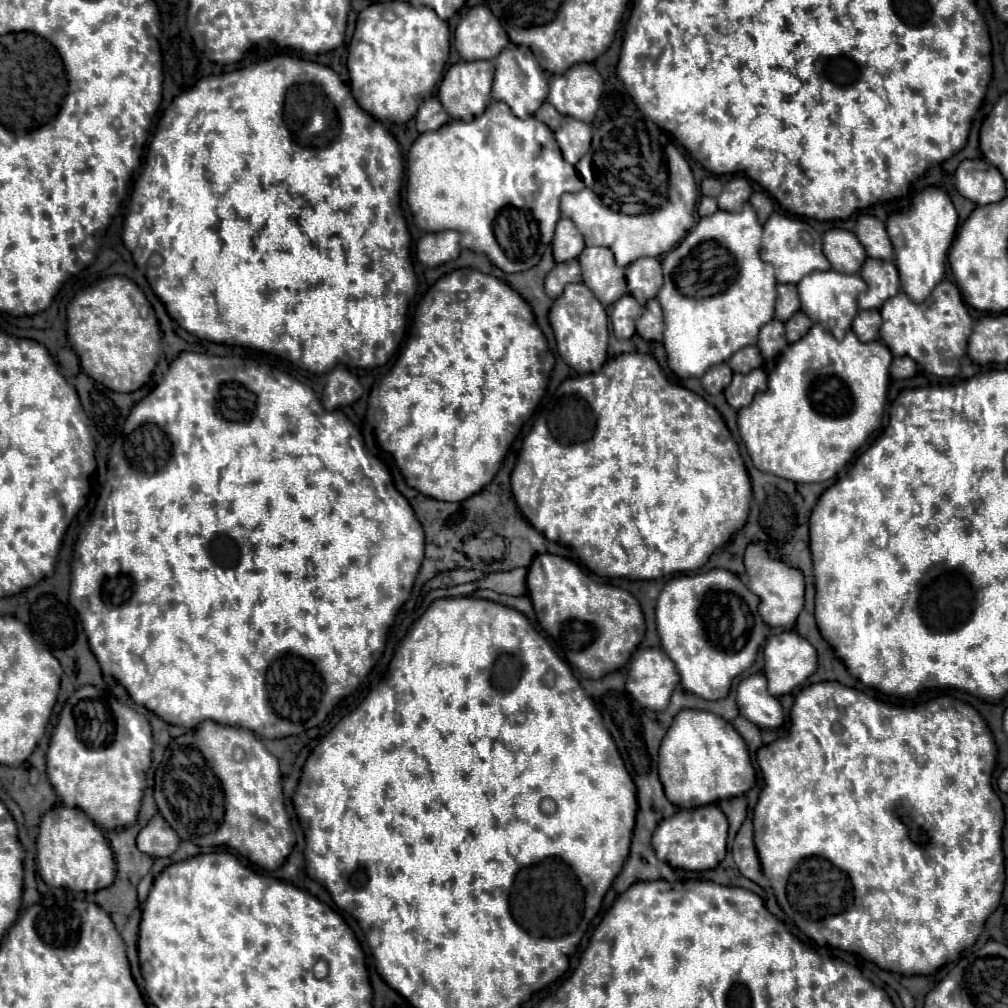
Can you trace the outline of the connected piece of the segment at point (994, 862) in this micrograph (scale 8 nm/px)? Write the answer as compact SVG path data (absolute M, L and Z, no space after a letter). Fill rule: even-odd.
M837 681L807 685L797 693L791 707L789 735L759 749L757 763L765 779L765 789L761 791L753 811L755 847L759 853L759 861L765 877L775 891L779 907L797 927L801 927L801 931L809 939L819 945L857 953L863 959L873 961L881 969L901 975L933 975L941 965L955 961L963 949L971 947L977 941L985 919L999 907L1003 893L1005 867L1001 831L1005 813L1003 803L991 785L991 775L995 767L995 741L985 719L975 707L949 695L937 697L925 709L895 707L871 699L865 693L845 687Z

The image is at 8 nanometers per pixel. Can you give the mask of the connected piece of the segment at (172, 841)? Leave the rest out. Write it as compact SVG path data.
M155 815L137 837L139 851L151 857L171 857L179 847L179 835L161 815Z

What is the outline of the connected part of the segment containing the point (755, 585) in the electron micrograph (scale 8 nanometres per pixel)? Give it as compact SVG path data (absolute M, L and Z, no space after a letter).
M751 543L747 547L745 567L747 567L747 575L749 575L747 585L761 599L759 613L761 613L763 621L769 627L787 627L787 629L791 629L795 625L801 609L803 609L803 591L805 591L803 573L799 569L793 569L793 567L781 563L781 561L771 559L761 543Z

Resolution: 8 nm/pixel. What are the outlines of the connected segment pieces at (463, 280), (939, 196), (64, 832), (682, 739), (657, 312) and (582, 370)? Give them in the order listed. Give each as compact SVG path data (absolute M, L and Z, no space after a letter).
M457 269L451 275L445 275L437 283L434 283L422 300L415 313L411 337L409 337L405 349L401 351L397 363L389 374L370 391L366 419L374 428L379 447L393 455L393 459L395 459L397 467L401 469L405 483L409 487L417 489L419 493L423 493L427 497L439 499L439 501L463 501L463 499L479 493L485 485L489 485L491 479L495 477L495 473L499 471L509 445L521 431L523 423L534 415L537 403L547 389L547 381L549 381L551 369L555 365L555 357L547 347L545 335L541 333L539 325L535 323L535 315L533 315L529 303L515 289L511 289L505 281L501 281L493 275L485 275L481 271L471 273L471 269Z
M927 187L911 203L907 211L895 213L887 219L887 233L895 247L895 263L901 277L901 287L915 303L923 303L935 285L945 275L945 259L951 241L957 233L957 211L943 189Z
M53 807L41 817L37 835L37 867L41 879L51 887L93 893L105 889L115 879L115 859L101 829L75 807Z
M683 709L675 715L661 741L659 779L673 805L695 809L747 793L755 785L755 767L747 743L729 721L709 711Z
M657 299L647 301L643 315L637 321L637 333L647 341L661 341L663 339L663 311Z
M571 283L565 287L565 293L553 301L553 307L549 311L549 321L555 331L559 355L569 367L573 367L579 375L601 371L603 363L608 359L607 313L605 307L583 283Z

